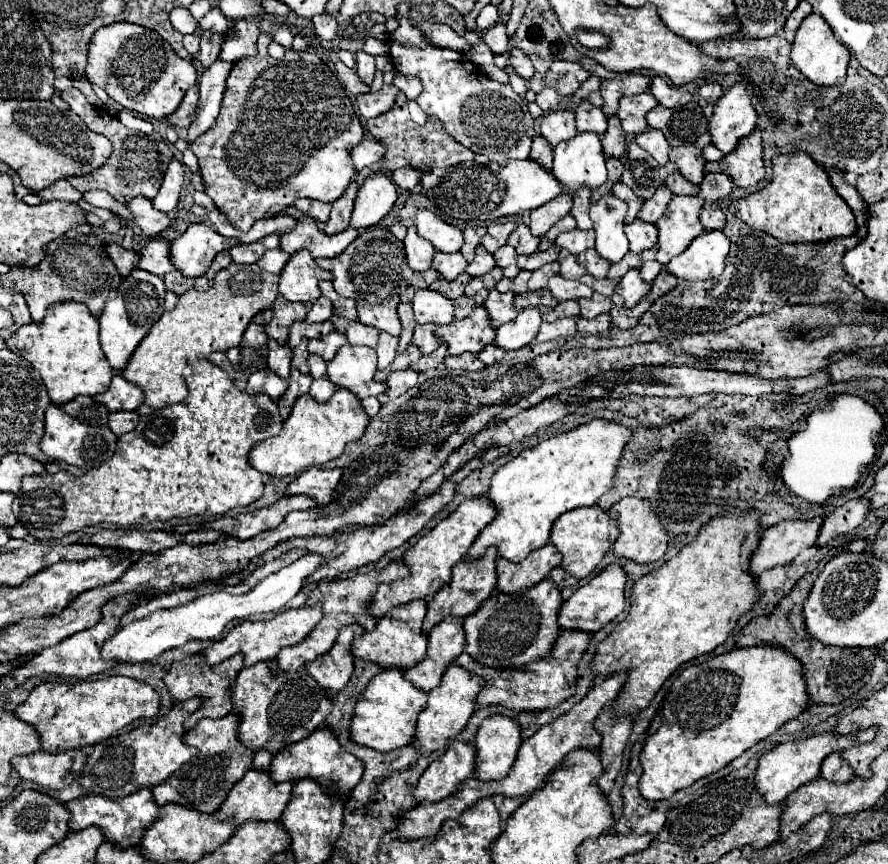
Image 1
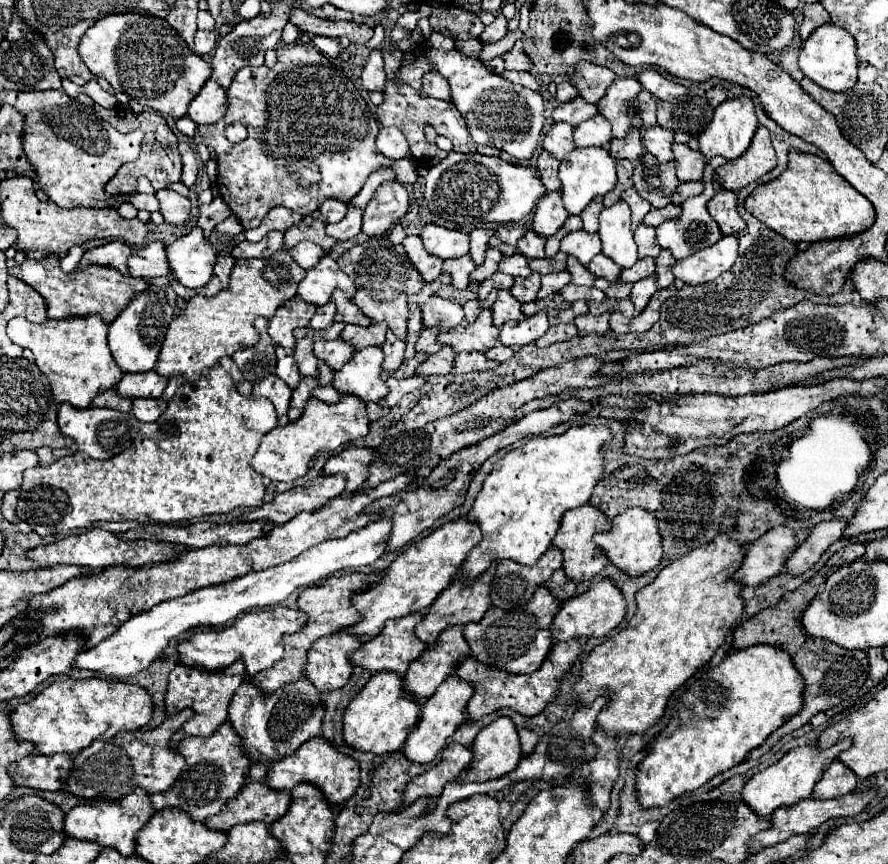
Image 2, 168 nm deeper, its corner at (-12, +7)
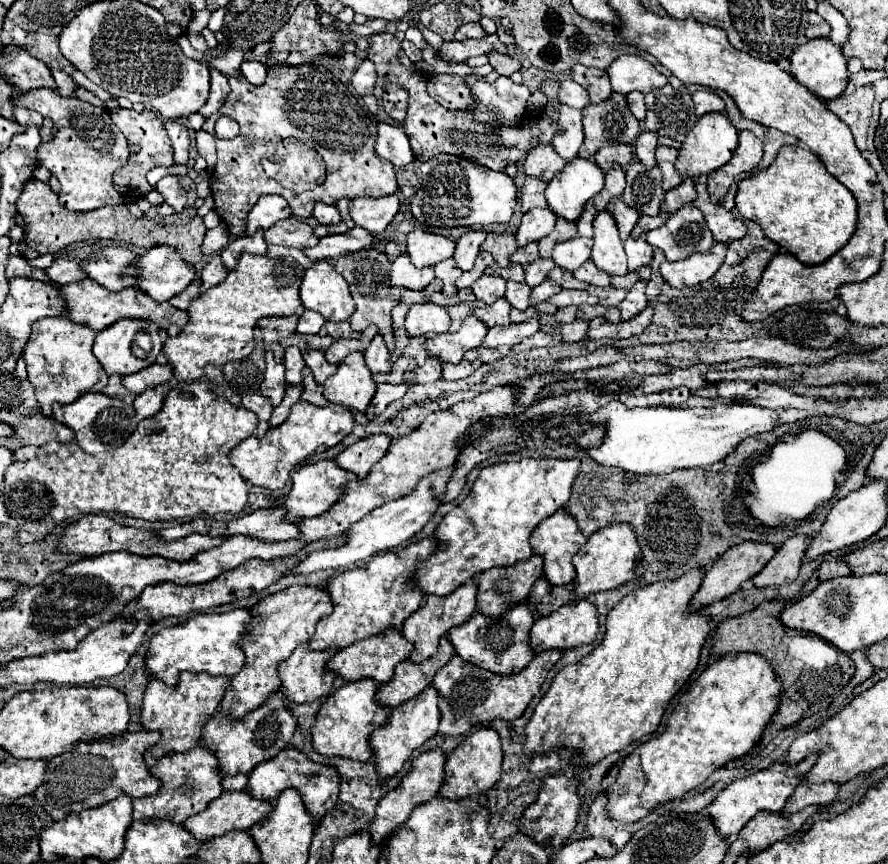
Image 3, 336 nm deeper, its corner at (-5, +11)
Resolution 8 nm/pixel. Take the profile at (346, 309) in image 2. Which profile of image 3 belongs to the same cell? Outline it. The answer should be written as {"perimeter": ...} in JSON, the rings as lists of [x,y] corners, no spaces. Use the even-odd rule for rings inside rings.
{"perimeter":[[[325,322],[323,330],[325,330],[327,336],[331,336],[331,338],[335,338],[335,340],[339,340],[339,338],[355,338],[355,336],[357,336],[357,332],[353,332],[347,322],[341,322],[341,324]]]}

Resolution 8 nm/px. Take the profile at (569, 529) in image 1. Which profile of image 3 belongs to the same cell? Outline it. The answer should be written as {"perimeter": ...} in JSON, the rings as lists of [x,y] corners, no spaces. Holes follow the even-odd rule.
{"perimeter":[[[563,508],[557,510],[553,516],[545,518],[545,522],[541,522],[541,526],[533,530],[529,542],[531,542],[533,552],[543,556],[543,576],[549,584],[567,586],[569,582],[573,582],[575,568],[571,564],[571,556],[587,542],[587,538],[581,534],[581,530],[577,528],[577,522]]]}

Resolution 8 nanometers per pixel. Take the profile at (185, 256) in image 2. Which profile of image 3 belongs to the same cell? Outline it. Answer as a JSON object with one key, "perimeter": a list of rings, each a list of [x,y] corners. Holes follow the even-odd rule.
{"perimeter":[[[151,248],[137,256],[137,260],[121,274],[137,278],[133,288],[157,302],[165,302],[193,282],[195,268],[189,268],[173,248]]]}

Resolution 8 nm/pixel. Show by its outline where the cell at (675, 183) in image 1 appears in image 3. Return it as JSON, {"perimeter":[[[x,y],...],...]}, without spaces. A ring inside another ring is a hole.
{"perimeter":[[[683,180],[677,188],[673,188],[665,194],[665,200],[661,204],[661,212],[663,214],[673,214],[679,208],[695,202],[695,198],[697,198],[697,192],[695,192],[693,180]]]}

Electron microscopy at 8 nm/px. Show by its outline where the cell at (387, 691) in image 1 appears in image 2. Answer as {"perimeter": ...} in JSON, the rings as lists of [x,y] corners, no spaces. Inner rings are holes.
{"perimeter":[[[378,672],[348,704],[344,712],[344,740],[354,748],[372,754],[396,752],[404,746],[408,734],[416,728],[420,720],[420,708],[420,702],[404,690],[402,676],[396,676],[392,672]]]}

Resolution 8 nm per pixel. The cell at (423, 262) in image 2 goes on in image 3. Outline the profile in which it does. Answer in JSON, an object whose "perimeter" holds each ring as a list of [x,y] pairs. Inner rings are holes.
{"perimeter":[[[401,254],[391,264],[389,286],[403,286],[407,290],[425,290],[433,278],[435,278],[433,268],[421,268],[421,270],[413,268],[413,264],[409,264],[409,256]]]}

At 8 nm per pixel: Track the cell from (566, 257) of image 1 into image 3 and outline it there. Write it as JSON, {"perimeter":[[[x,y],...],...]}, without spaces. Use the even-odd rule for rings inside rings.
{"perimeter":[[[553,268],[551,272],[549,272],[549,280],[553,280],[553,282],[557,282],[561,288],[573,288],[573,290],[587,290],[587,284],[581,284],[579,280],[575,280],[573,278],[573,274],[571,272],[565,272],[565,270],[561,270],[561,268]]]}

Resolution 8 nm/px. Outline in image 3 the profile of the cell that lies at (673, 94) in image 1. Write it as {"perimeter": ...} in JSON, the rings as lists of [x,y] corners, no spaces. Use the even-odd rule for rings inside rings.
{"perimeter":[[[631,54],[615,58],[605,72],[609,74],[611,88],[617,94],[629,94],[633,90],[647,94],[667,84],[667,78],[661,72],[657,72],[657,68],[651,62]]]}

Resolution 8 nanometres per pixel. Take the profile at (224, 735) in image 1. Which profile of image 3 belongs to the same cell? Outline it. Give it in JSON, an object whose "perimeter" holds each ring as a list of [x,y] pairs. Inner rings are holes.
{"perimeter":[[[199,746],[185,754],[169,754],[163,756],[153,768],[151,774],[161,780],[161,790],[157,796],[145,796],[133,800],[133,820],[143,818],[161,818],[171,820],[175,824],[183,824],[189,816],[207,808],[209,802],[221,796],[221,776],[217,772],[217,760],[213,760],[213,752]]]}

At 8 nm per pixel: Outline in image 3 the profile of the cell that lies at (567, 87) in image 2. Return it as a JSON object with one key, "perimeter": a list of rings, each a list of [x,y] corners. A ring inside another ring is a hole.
{"perimeter":[[[563,80],[561,82],[559,102],[565,102],[571,108],[577,108],[577,110],[583,110],[583,108],[587,108],[591,104],[587,90],[583,86],[579,86],[577,82],[573,82],[573,80]]]}

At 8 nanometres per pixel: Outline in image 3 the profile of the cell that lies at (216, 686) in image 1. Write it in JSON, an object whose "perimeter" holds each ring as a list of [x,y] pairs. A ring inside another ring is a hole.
{"perimeter":[[[183,672],[179,684],[173,688],[169,688],[157,678],[149,680],[141,704],[141,724],[145,730],[157,730],[161,734],[161,740],[153,744],[143,756],[149,768],[153,768],[163,754],[189,752],[199,744],[201,728],[217,712],[227,686],[229,686],[227,676],[209,676],[209,674],[193,674],[193,672]]]}

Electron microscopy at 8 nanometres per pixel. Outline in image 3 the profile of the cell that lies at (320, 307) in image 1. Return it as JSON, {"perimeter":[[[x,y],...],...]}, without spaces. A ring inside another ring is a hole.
{"perimeter":[[[305,310],[303,316],[299,318],[297,332],[299,334],[317,334],[323,324],[325,324],[325,318],[321,314],[317,314],[313,310]]]}

